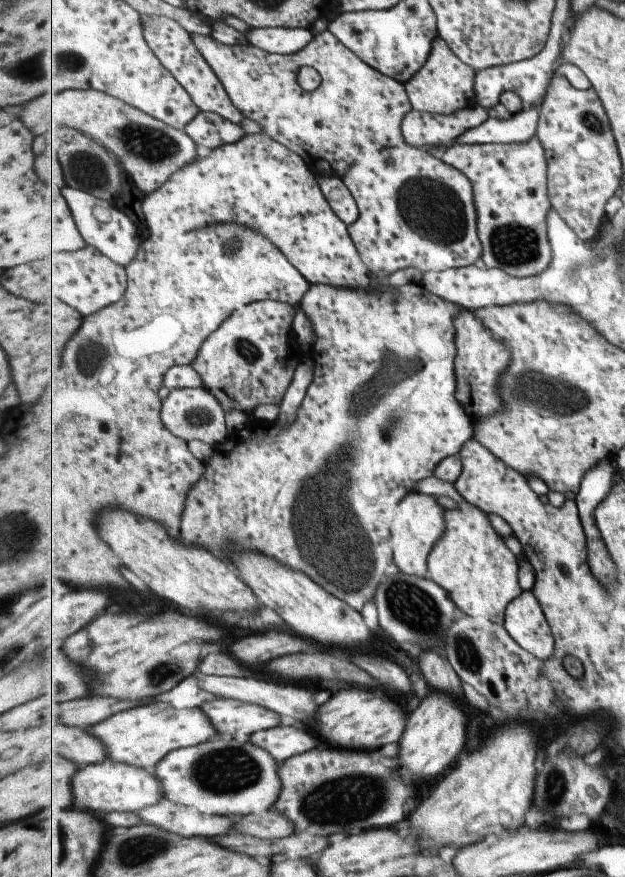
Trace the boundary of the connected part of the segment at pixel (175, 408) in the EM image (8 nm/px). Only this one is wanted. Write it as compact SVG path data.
M207 388L173 389L169 398L165 400L165 406L163 406L163 422L174 435L185 439L187 442L200 440L213 446L223 445L229 437L225 411L220 399Z

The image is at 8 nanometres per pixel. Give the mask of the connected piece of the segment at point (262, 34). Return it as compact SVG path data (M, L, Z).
M263 27L251 29L248 40L256 47L261 47L268 53L278 55L292 55L301 52L317 34L312 29L299 27L290 29L287 27Z

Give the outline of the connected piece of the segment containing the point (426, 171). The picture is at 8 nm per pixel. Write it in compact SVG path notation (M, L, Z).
M406 142L398 147L383 148L371 154L365 162L357 162L341 177L360 208L356 223L348 225L348 230L375 275L387 279L389 274L413 266L427 271L443 272L475 264L484 253L480 234L477 231L475 188L471 179L463 171L450 166L442 158Z

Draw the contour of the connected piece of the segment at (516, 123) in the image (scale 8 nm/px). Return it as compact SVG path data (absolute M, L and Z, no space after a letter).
M535 105L525 107L507 120L489 117L481 126L465 133L458 143L528 143L537 137L539 119L540 108Z

